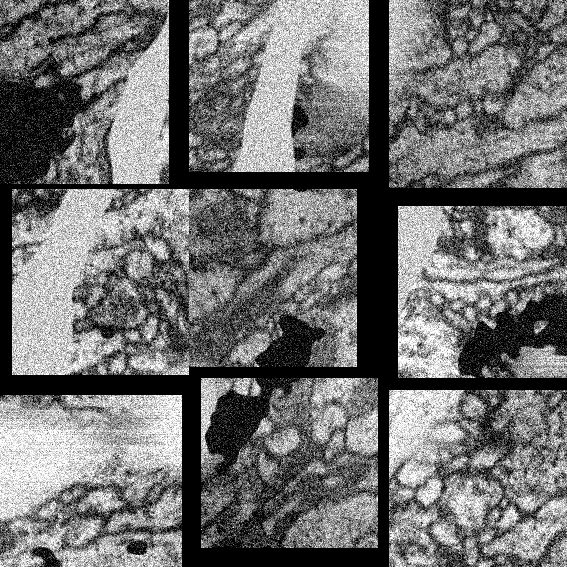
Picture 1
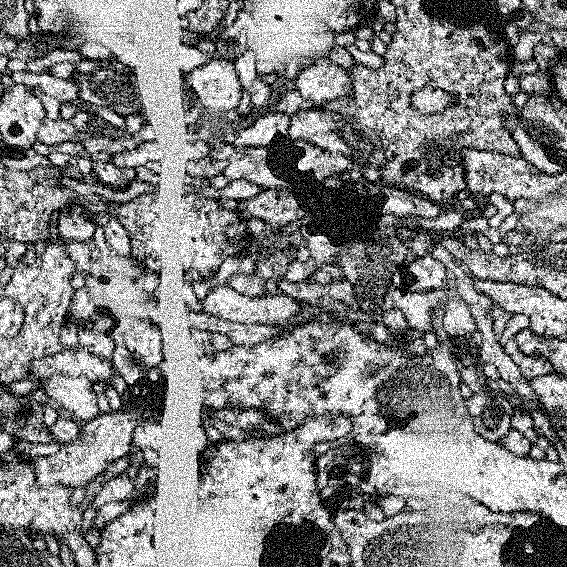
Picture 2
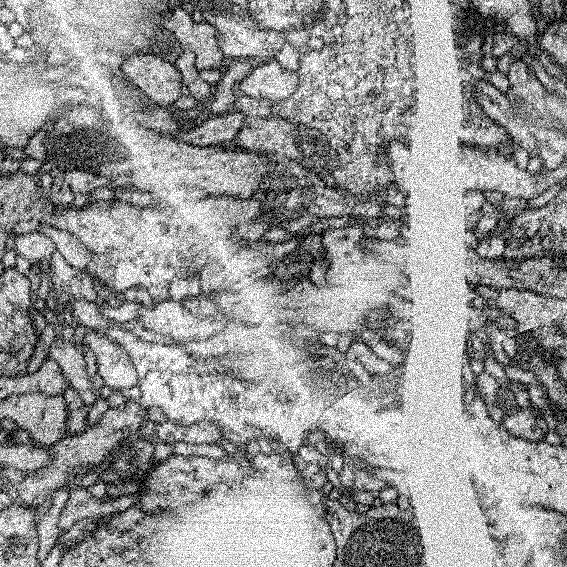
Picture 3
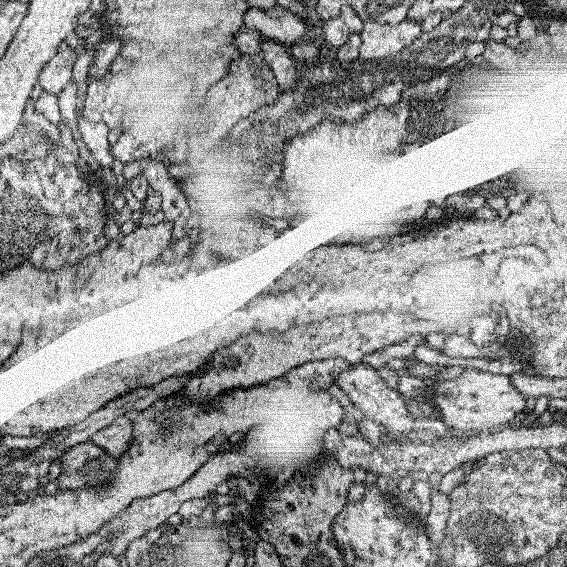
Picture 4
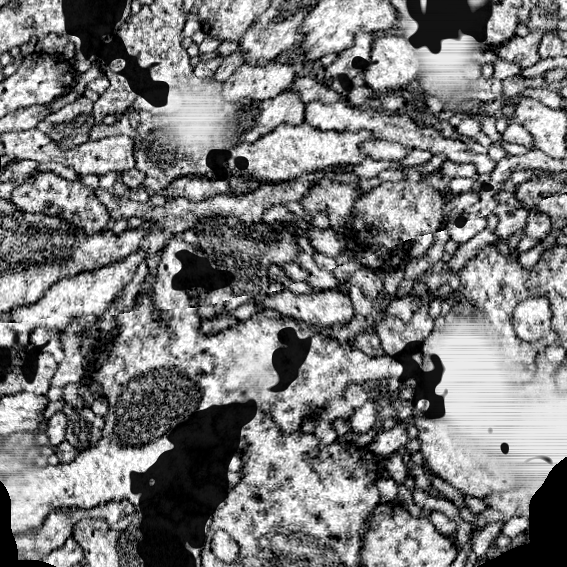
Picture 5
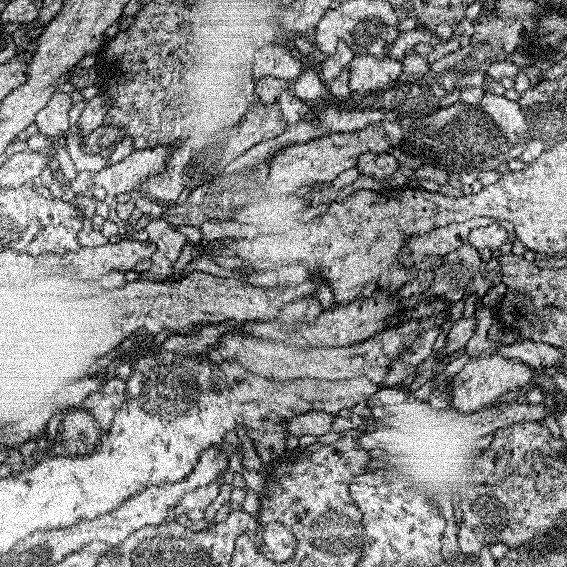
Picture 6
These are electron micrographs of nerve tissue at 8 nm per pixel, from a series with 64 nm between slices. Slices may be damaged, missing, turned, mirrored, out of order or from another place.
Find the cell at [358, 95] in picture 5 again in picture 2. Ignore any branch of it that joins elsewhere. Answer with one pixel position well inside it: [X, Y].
[246, 108]

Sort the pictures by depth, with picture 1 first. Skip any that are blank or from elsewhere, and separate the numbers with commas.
1, 4, 6, 3, 2, 5

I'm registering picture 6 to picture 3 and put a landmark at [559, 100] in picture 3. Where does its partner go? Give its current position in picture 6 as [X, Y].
[22, 126]

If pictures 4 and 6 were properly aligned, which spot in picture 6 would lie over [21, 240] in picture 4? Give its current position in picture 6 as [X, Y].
[2, 242]

